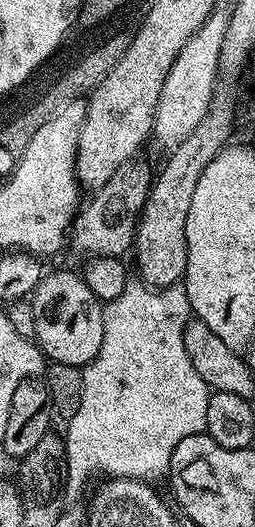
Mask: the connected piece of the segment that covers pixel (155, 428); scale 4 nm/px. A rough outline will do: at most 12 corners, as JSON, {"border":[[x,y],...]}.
{"border":[[128,281],[66,423],[94,474],[155,480],[207,429],[186,285]]}

